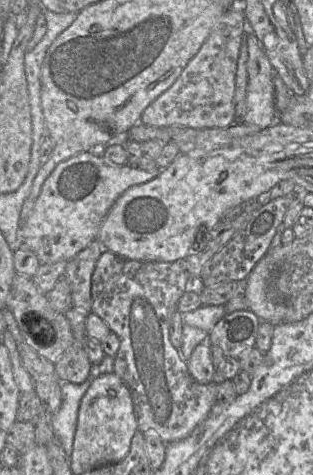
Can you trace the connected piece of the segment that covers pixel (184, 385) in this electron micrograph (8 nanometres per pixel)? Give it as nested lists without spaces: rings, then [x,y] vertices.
[[[103,250],[91,280],[91,312],[100,317],[120,339],[120,347],[114,358],[114,374],[130,391],[138,430],[142,433],[157,433],[166,444],[189,436],[217,402],[219,384],[199,384],[190,375],[186,361],[170,341],[171,316],[177,311],[180,298],[190,287],[192,281],[185,259],[174,262],[141,262],[125,259],[108,250]]]

